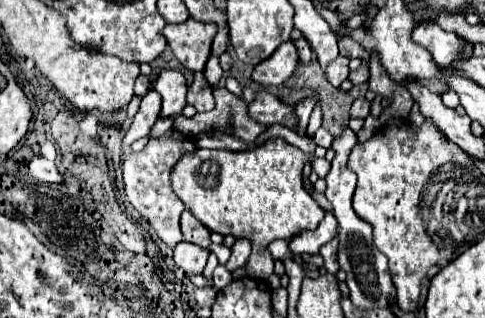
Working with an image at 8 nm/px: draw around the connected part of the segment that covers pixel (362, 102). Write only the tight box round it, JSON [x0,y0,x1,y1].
[350,97,372,117]

